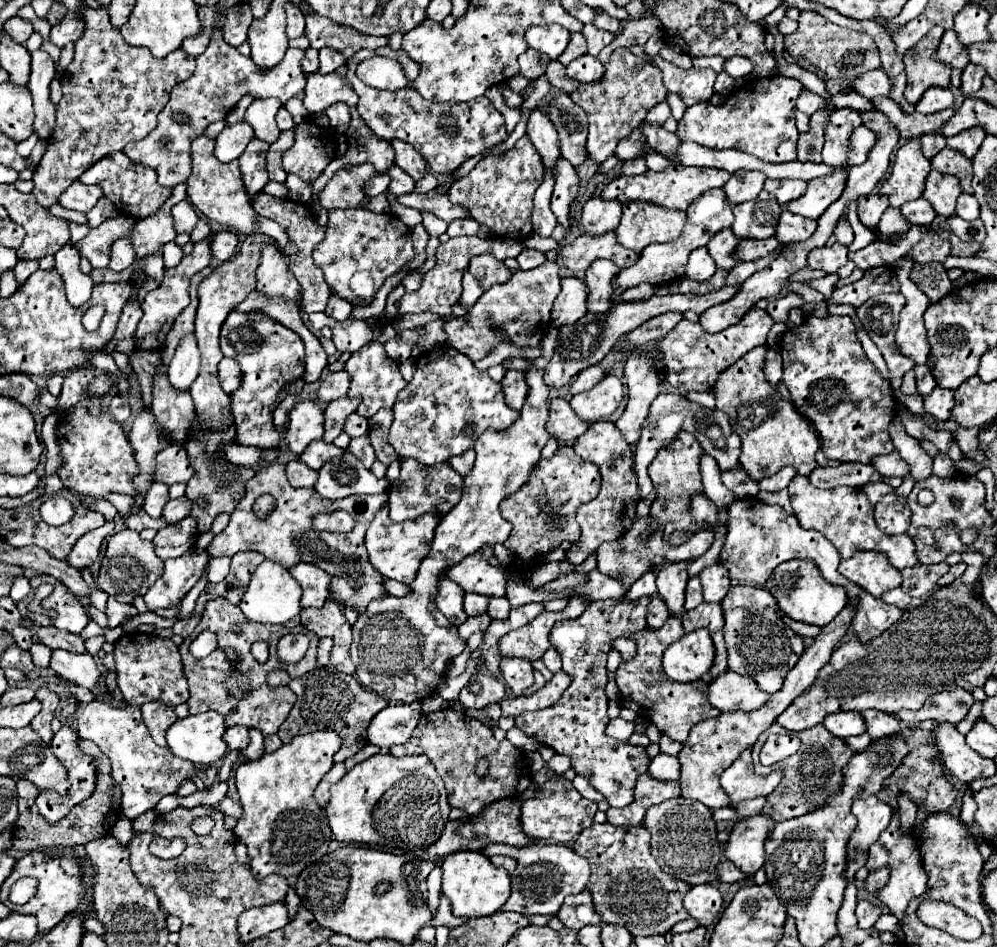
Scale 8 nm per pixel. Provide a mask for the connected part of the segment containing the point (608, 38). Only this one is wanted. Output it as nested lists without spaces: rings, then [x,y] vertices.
[[[585,25],[583,35],[585,35],[587,45],[589,45],[589,55],[599,55],[601,49],[607,47],[607,45],[615,39],[613,33],[609,33],[609,31],[601,31],[601,29],[593,27],[593,25]]]

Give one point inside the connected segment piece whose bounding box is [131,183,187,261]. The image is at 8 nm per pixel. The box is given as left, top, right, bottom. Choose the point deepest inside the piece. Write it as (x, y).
(149, 236)

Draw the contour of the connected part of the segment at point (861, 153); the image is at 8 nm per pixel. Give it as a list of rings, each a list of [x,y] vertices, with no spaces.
[[[865,125],[857,127],[857,131],[853,131],[851,135],[851,149],[849,149],[849,165],[861,165],[867,161],[869,151],[873,149],[873,143],[877,143],[877,135],[873,135],[873,131],[869,131]]]

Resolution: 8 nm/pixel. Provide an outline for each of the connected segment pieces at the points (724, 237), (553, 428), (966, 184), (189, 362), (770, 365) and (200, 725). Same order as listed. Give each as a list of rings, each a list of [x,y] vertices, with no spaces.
[[[723,229],[719,231],[709,243],[707,243],[707,249],[711,253],[711,257],[715,259],[717,267],[721,269],[731,269],[733,265],[739,263],[739,259],[735,257],[735,247],[737,243],[741,243],[737,239],[737,235],[731,233],[731,229]]]
[[[553,399],[549,403],[547,431],[551,433],[551,437],[561,439],[561,441],[575,441],[587,429],[589,425],[575,415],[575,411],[569,407],[565,399]]]
[[[945,147],[943,151],[939,151],[935,155],[935,159],[931,161],[931,169],[933,171],[941,171],[941,173],[949,173],[953,177],[959,179],[961,189],[965,193],[971,193],[971,177],[973,177],[973,169],[971,169],[971,161],[965,159],[961,153]]]
[[[185,335],[175,351],[173,361],[169,363],[167,377],[175,391],[187,391],[199,373],[199,349],[195,335]]]
[[[769,349],[767,351],[767,359],[765,359],[765,375],[769,379],[769,383],[773,387],[777,387],[781,375],[783,375],[783,365],[781,365],[781,355],[777,349]]]
[[[217,711],[189,715],[167,729],[167,745],[173,755],[185,761],[209,765],[227,753],[223,731],[223,717]]]

